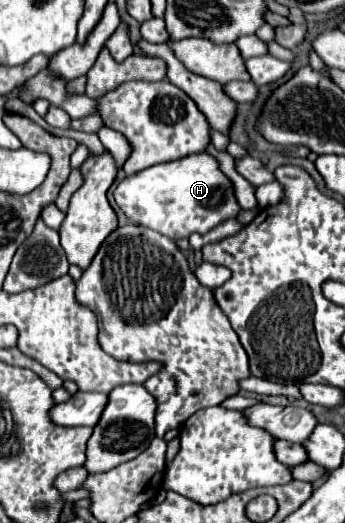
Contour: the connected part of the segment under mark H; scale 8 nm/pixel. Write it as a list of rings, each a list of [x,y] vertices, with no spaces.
[[[207,151],[171,163],[159,163],[125,177],[115,189],[115,201],[133,223],[149,227],[171,241],[187,239],[191,233],[207,233],[241,211],[231,179]]]

